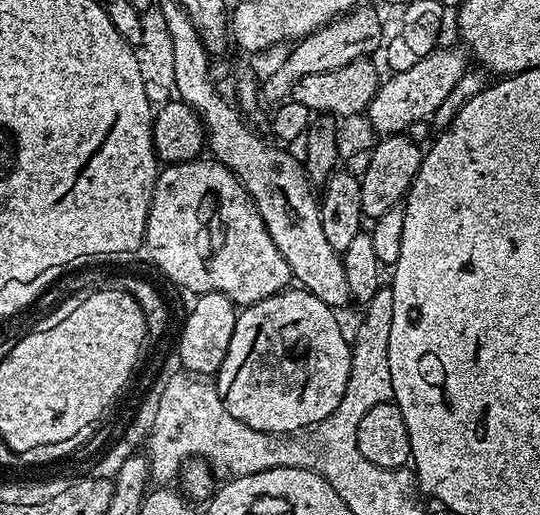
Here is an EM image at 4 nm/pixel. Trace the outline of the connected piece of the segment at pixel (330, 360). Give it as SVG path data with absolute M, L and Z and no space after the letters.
M289 288L282 293L270 296L266 300L255 302L253 306L243 307L236 315L234 336L230 336L230 348L226 348L226 356L214 375L214 385L226 412L230 412L230 416L234 416L234 420L242 420L242 424L246 424L258 432L285 436L310 428L325 419L330 412L334 412L338 404L341 403L342 396L345 395L346 383L352 367L351 343L347 333L344 334L335 314L337 313L333 307L326 305L322 300L318 300L316 296L303 288Z

